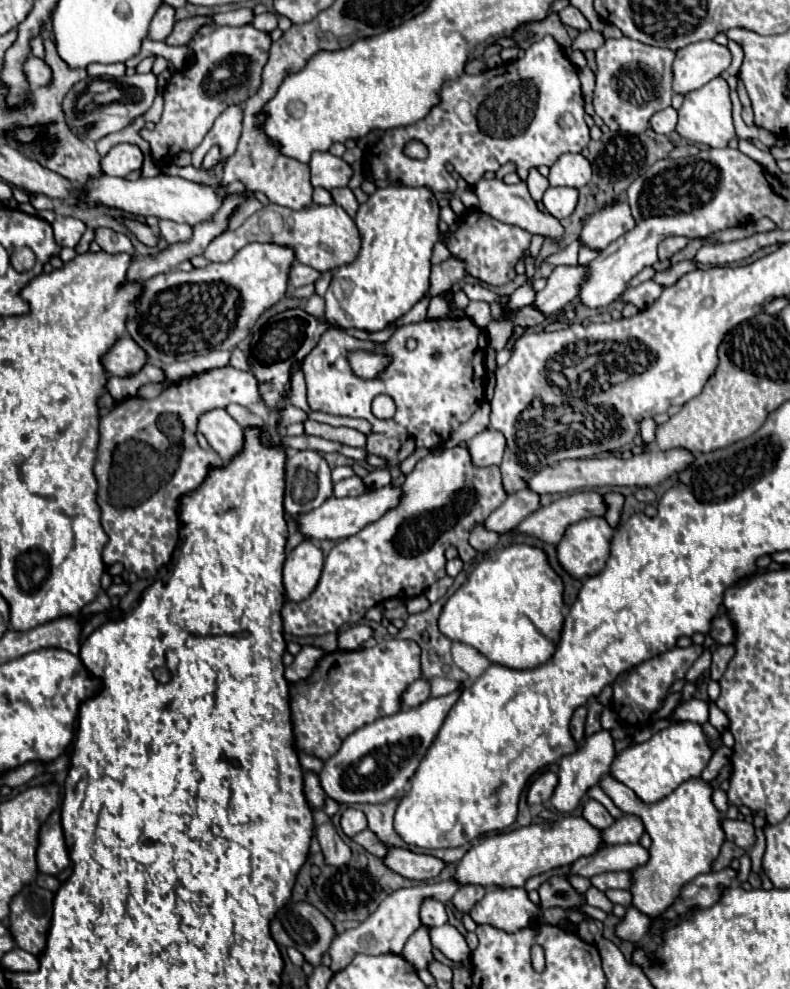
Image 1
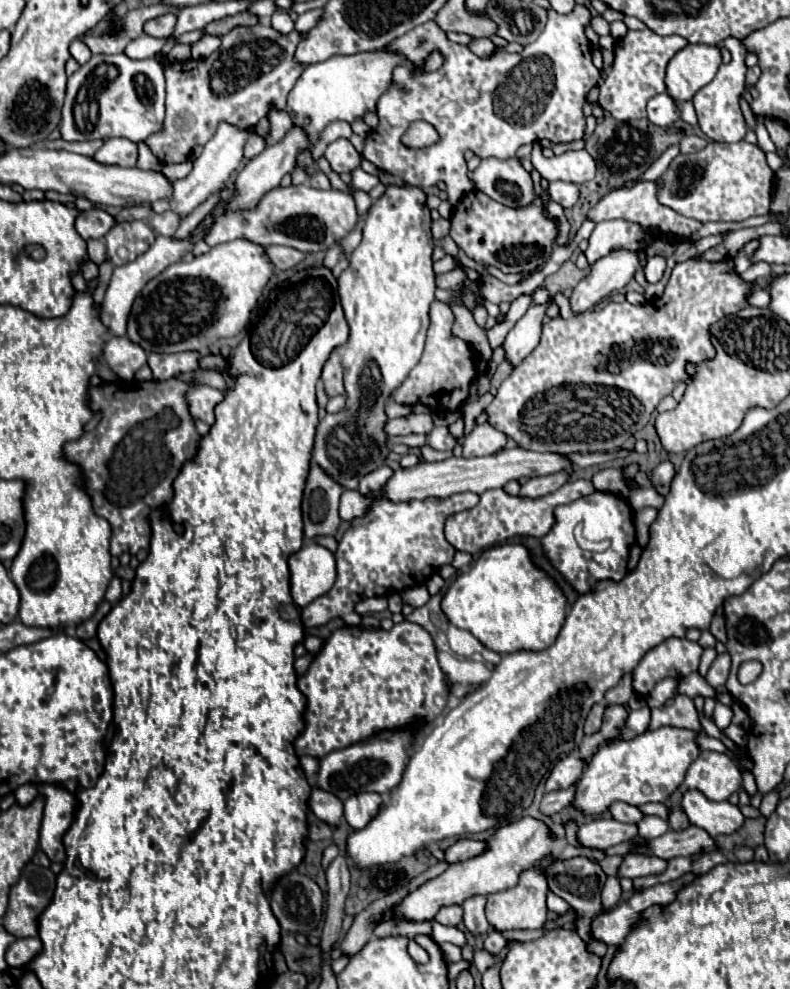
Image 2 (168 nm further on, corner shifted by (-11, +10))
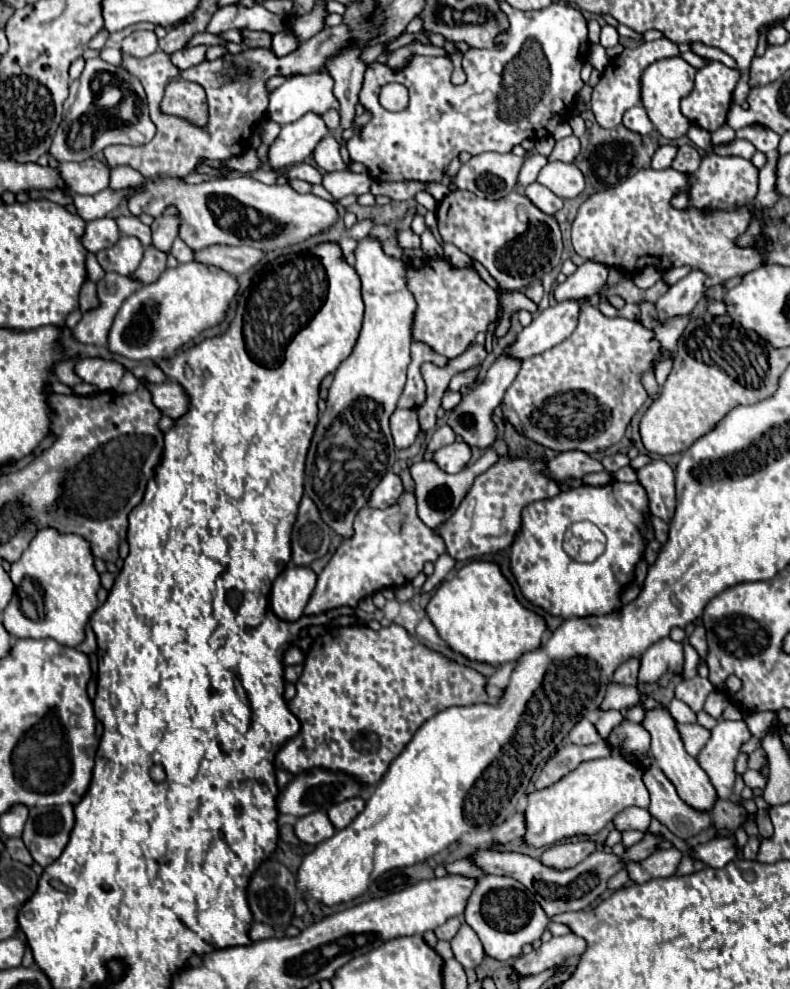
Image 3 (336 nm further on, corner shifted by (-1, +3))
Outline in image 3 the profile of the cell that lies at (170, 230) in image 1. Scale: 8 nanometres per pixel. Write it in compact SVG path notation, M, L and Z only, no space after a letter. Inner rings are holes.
M121 216L121 218L117 218L117 226L119 226L119 230L123 234L139 238L143 246L151 244L151 228L147 224L143 224L139 218L135 218L135 216L125 218L125 216Z

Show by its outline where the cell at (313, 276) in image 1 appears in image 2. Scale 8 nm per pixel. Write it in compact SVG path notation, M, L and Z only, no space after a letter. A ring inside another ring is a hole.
M267 245L267 247L263 247L263 249L265 249L265 255L269 257L271 265L273 265L277 271L291 269L291 267L295 267L295 265L305 257L305 253L301 253L301 251L297 251L297 249L281 247L281 245Z

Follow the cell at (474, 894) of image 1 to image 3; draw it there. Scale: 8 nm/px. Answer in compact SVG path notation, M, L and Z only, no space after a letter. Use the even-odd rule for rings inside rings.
M465 920L461 922L461 928L459 928L457 936L451 940L451 948L453 948L455 958L467 970L475 968L485 958L485 950L481 946L479 936L475 934L475 930Z

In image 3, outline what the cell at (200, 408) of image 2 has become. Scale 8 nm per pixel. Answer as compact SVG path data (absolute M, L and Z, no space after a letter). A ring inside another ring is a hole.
M169 380L165 384L149 384L149 390L151 390L151 396L153 396L153 404L165 416L171 416L171 418L177 420L183 414L187 414L191 400L177 380Z

